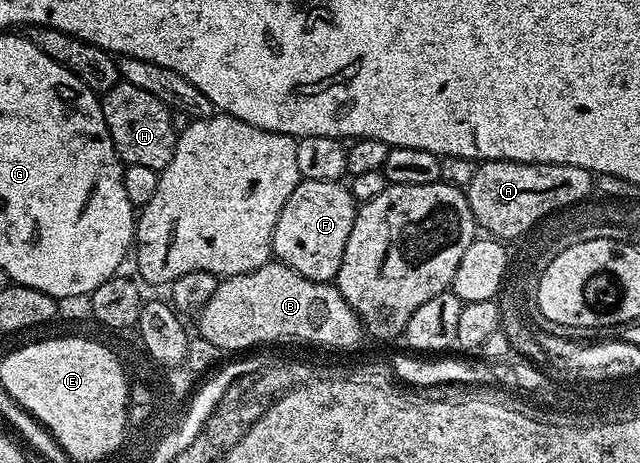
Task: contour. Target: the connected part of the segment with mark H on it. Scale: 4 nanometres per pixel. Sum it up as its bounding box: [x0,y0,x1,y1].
[101,80,177,171]

